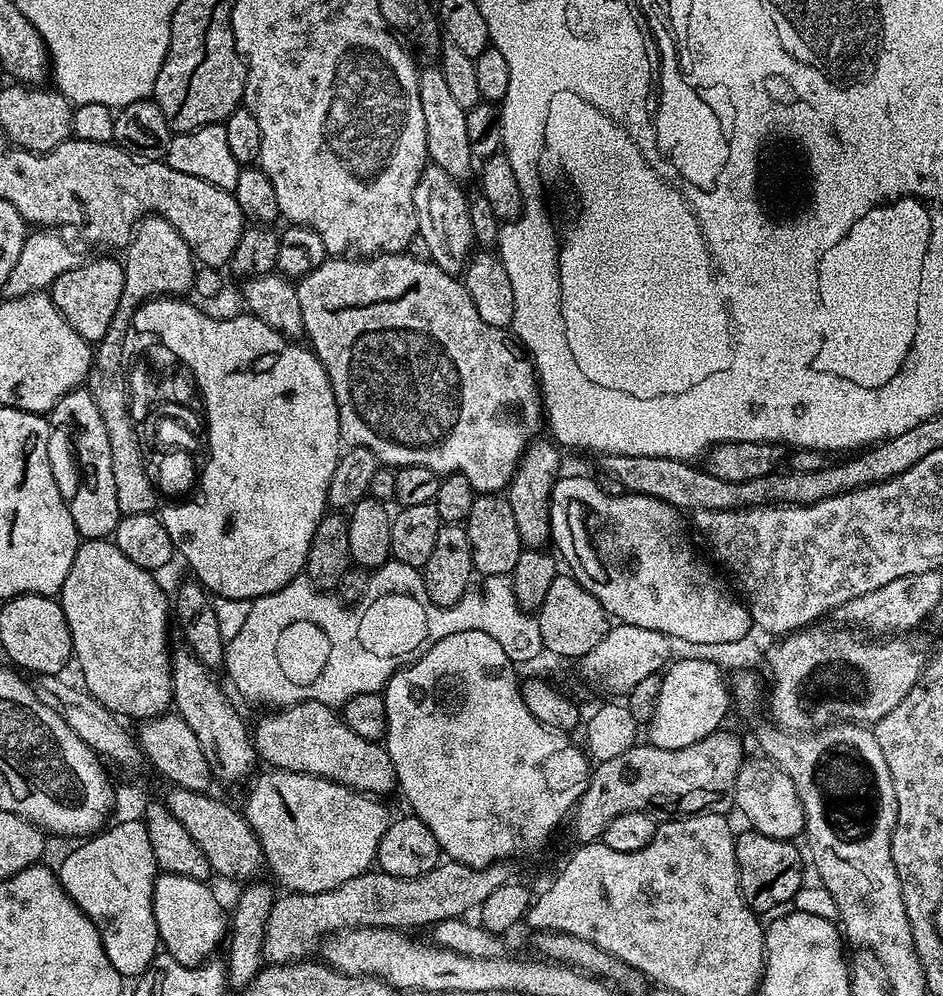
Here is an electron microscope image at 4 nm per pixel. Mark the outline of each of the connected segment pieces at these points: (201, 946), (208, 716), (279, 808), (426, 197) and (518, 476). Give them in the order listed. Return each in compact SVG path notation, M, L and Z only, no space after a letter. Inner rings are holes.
M165 872L156 877L152 905L163 951L191 968L215 957L212 955L215 954L216 947L225 943L230 932L226 908L224 912L219 898L208 888L207 883L176 873Z
M187 647L171 653L172 669L172 701L175 715L181 716L194 730L198 742L202 746L202 754L206 754L206 762L228 784L236 784L239 780L247 781L253 775L252 767L258 764L258 753L255 743L250 739L250 728L244 725L240 712L228 701L226 693L220 689L213 673Z
M264 771L268 772L260 777L257 775L247 785L248 797L242 811L244 819L252 825L260 840L267 867L272 867L273 874L285 884L288 892L318 894L334 890L334 886L342 886L342 882L350 882L350 878L358 878L358 874L373 867L382 834L386 834L394 819L383 799L356 792L346 784L335 784L322 776L308 776L305 772Z
M431 162L424 165L414 186L416 230L430 249L430 261L453 274L463 273L474 252L468 196L461 185L446 170Z
M536 438L528 445L512 481L508 483L506 495L510 502L510 510L514 510L514 522L518 526L521 545L528 550L540 550L549 543L548 505L552 488L556 485L560 468L560 452L551 439Z

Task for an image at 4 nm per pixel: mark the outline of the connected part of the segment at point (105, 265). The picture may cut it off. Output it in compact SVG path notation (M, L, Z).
M92 260L82 262L74 270L66 270L52 284L50 295L56 309L64 315L66 322L83 340L99 342L106 334L110 322L120 305L124 265L116 260Z

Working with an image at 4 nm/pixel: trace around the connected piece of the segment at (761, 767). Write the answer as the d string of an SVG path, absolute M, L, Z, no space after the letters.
M745 759L738 770L736 779L735 807L749 820L755 831L766 834L770 838L795 841L804 830L804 811L798 798L798 790L794 790L794 782L780 769L773 760Z

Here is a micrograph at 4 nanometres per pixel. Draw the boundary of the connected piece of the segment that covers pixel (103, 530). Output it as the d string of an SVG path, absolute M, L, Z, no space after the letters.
M81 386L72 392L67 392L52 407L50 416L53 421L56 419L58 423L68 427L68 432L72 435L72 444L76 447L76 460L80 463L80 485L77 486L76 493L68 500L68 509L74 518L74 526L84 540L107 540L115 533L122 513L118 506L118 489L114 487L114 465L110 458L110 438L106 434L105 424L102 423L102 413L98 411L98 402L94 402L87 387Z

